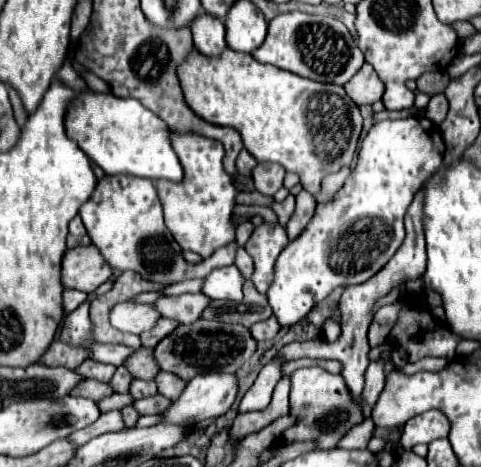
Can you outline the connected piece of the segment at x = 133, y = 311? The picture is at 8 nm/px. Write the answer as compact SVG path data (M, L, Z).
M135 300L121 302L111 310L111 324L121 332L141 334L155 328L155 322L161 318L155 304L139 304Z

